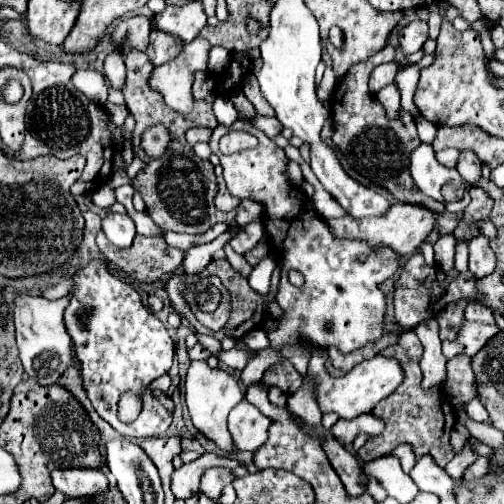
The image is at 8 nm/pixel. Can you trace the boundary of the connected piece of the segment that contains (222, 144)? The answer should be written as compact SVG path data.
M230 131L219 141L219 149L223 154L231 154L244 149L254 148L258 145L258 139L244 131Z

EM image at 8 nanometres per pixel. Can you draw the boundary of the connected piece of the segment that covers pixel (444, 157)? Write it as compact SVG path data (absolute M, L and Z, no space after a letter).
M445 149L439 152L436 152L436 159L438 159L439 163L442 165L455 168L460 152L456 149Z

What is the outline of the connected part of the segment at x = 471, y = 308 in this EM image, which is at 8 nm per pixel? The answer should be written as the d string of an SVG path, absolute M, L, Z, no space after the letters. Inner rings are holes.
M470 303L466 309L466 319L468 321L478 321L478 323L494 323L494 313L482 305Z

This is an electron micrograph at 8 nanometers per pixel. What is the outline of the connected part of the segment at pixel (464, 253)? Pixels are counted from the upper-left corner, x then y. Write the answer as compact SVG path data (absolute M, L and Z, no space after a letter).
M462 243L456 247L456 269L458 271L466 271L468 269L468 243Z

